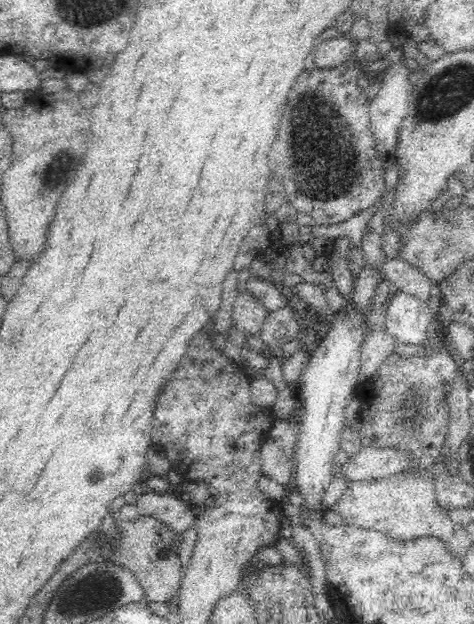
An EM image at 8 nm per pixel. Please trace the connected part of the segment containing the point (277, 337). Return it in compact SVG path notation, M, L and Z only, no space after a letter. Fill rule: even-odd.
M290 306L269 312L258 338L268 346L283 346L294 337L298 337L299 323L305 327L303 321L296 317Z

